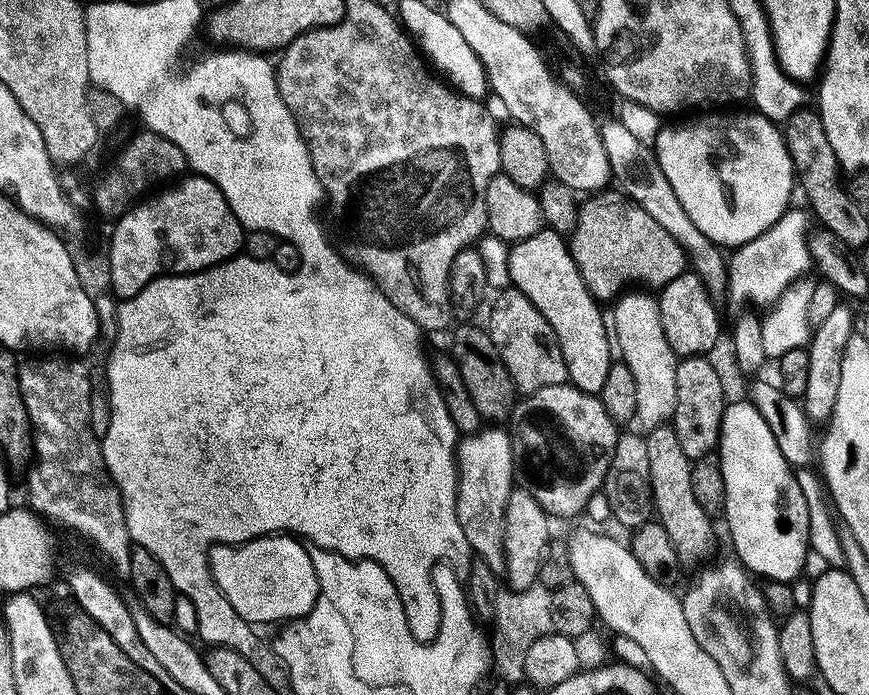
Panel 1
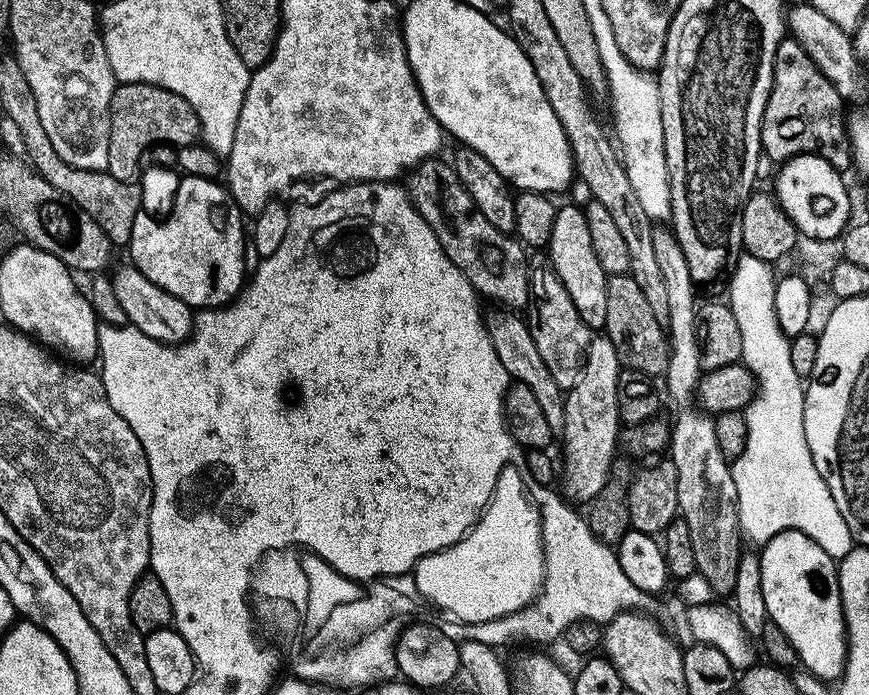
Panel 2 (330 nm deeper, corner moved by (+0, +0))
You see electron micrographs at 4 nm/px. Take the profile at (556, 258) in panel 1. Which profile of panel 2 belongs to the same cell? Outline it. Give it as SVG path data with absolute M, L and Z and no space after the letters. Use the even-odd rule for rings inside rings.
M568 204L559 209L554 222L554 238L550 238L546 249L550 266L562 278L562 286L574 298L574 306L578 306L578 314L582 314L582 322L591 328L593 333L604 332L608 316L608 275L602 270L602 262L598 262L598 254L594 251L594 237L590 235L590 222L587 211L583 207L575 208Z

